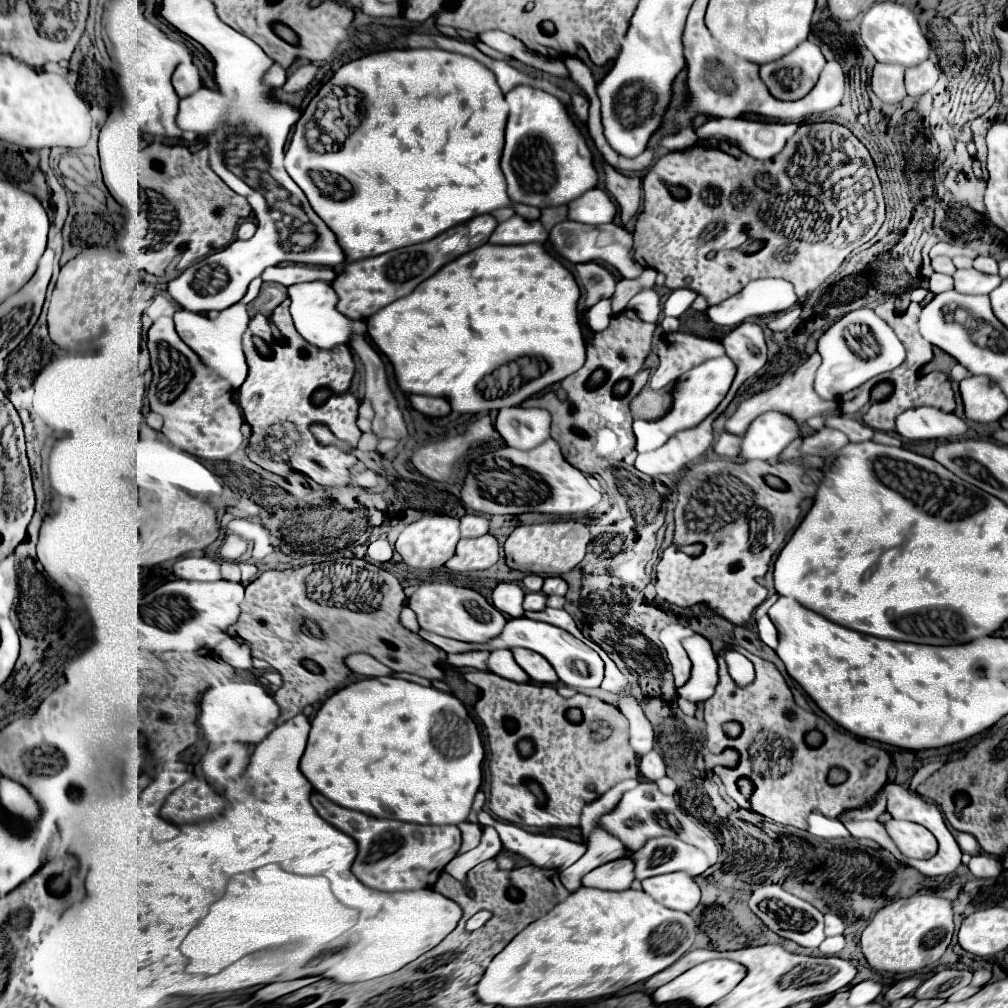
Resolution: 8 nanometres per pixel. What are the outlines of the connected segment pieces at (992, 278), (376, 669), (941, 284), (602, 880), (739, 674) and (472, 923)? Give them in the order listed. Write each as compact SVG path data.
M957 269L953 273L953 279L955 291L967 295L989 295L1003 281L999 275L985 275L975 269Z
M351 653L345 659L345 665L351 673L363 675L363 677L385 677L393 673L389 667L385 667L383 663L379 663L377 659L373 659L367 653Z
M933 273L929 281L931 281L929 291L933 291L933 293L941 293L941 291L949 291L949 289L953 289L953 279L947 277L947 275Z
M629 857L609 861L601 867L595 867L587 875L583 875L581 885L593 887L593 889L605 889L605 891L625 891L631 887L631 881L635 879L633 867L635 865Z
M727 651L725 661L729 665L729 675L735 679L737 685L743 687L743 685L749 685L753 681L753 677L755 677L753 663L745 655L741 655L737 651Z
M480 911L470 918L468 921L468 925L466 925L467 931L474 931L482 927L490 918L492 917L492 913L489 911Z

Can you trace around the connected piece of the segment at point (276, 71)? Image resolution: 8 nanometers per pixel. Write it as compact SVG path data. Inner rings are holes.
M275 63L275 65L265 73L263 79L265 79L265 83L271 85L273 89L279 89L279 87L283 87L283 83L285 83L285 79L287 79L287 77L285 77L285 69L281 69L281 65Z

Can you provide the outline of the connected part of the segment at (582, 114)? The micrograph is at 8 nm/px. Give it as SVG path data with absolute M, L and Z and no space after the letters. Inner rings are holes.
M573 95L573 109L581 121L587 121L589 115L589 101L583 95Z

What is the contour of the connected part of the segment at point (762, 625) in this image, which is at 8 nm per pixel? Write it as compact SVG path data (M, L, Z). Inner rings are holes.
M763 615L761 619L757 619L757 631L759 631L759 637L763 643L767 643L771 649L777 647L777 629L771 623L769 615Z

